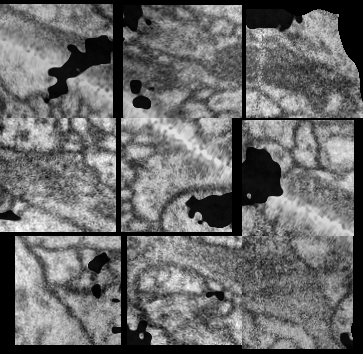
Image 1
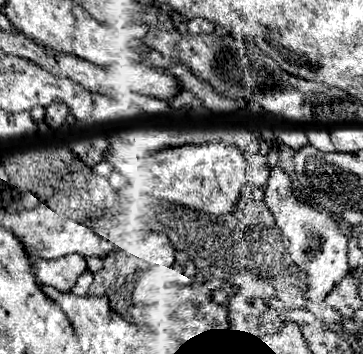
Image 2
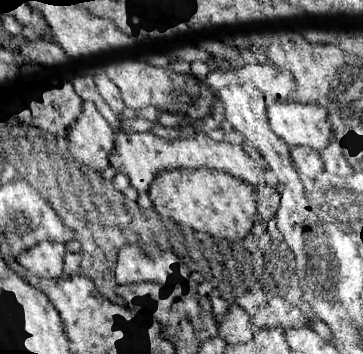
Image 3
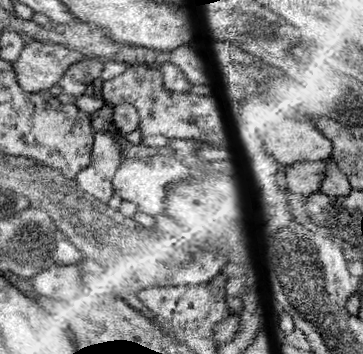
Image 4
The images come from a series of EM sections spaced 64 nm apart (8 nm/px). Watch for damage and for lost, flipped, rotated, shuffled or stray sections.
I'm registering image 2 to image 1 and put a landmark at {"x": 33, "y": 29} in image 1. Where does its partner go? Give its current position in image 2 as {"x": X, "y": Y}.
{"x": 44, "y": 49}

